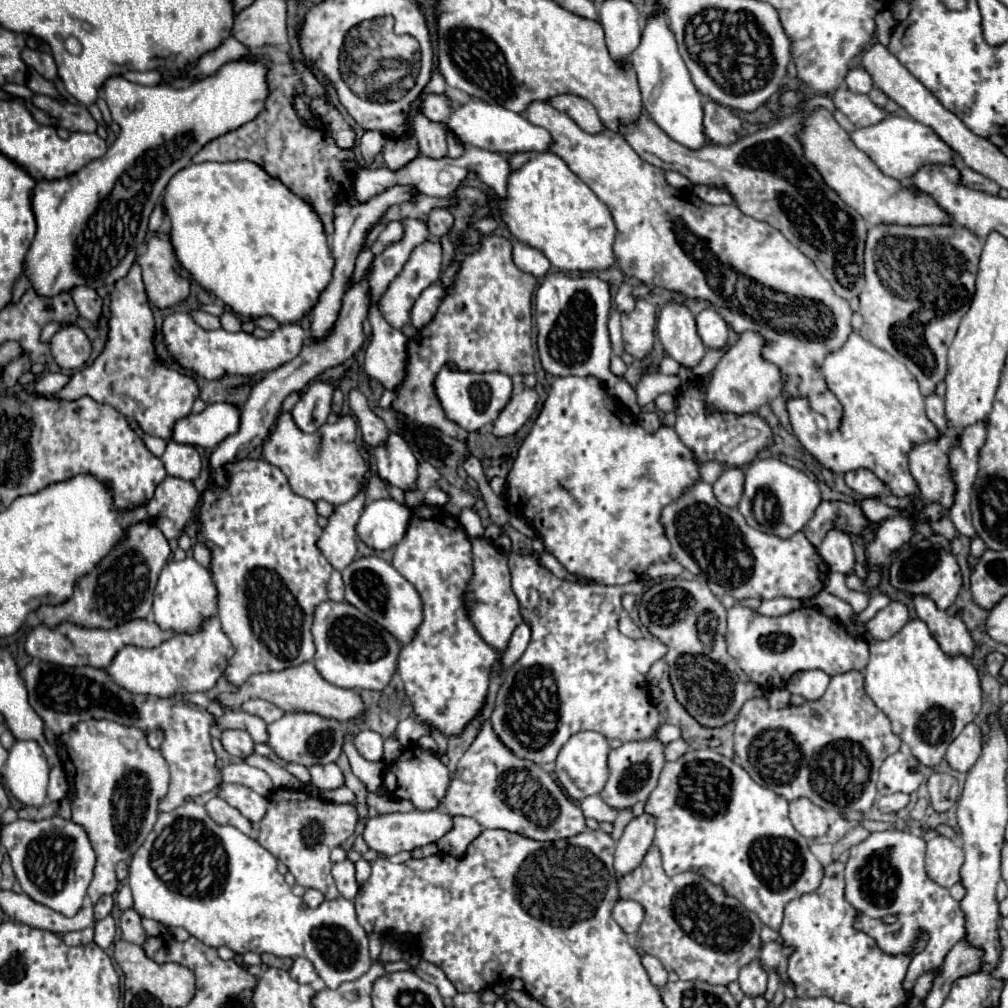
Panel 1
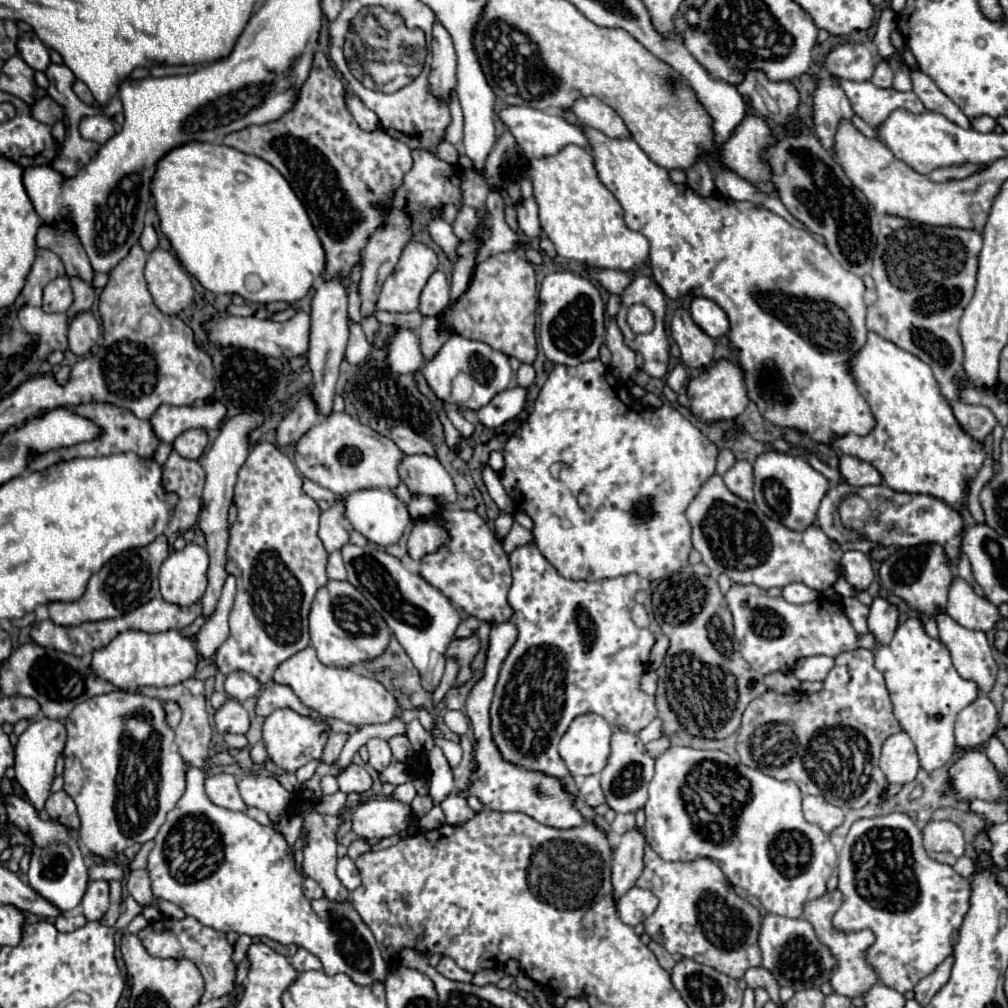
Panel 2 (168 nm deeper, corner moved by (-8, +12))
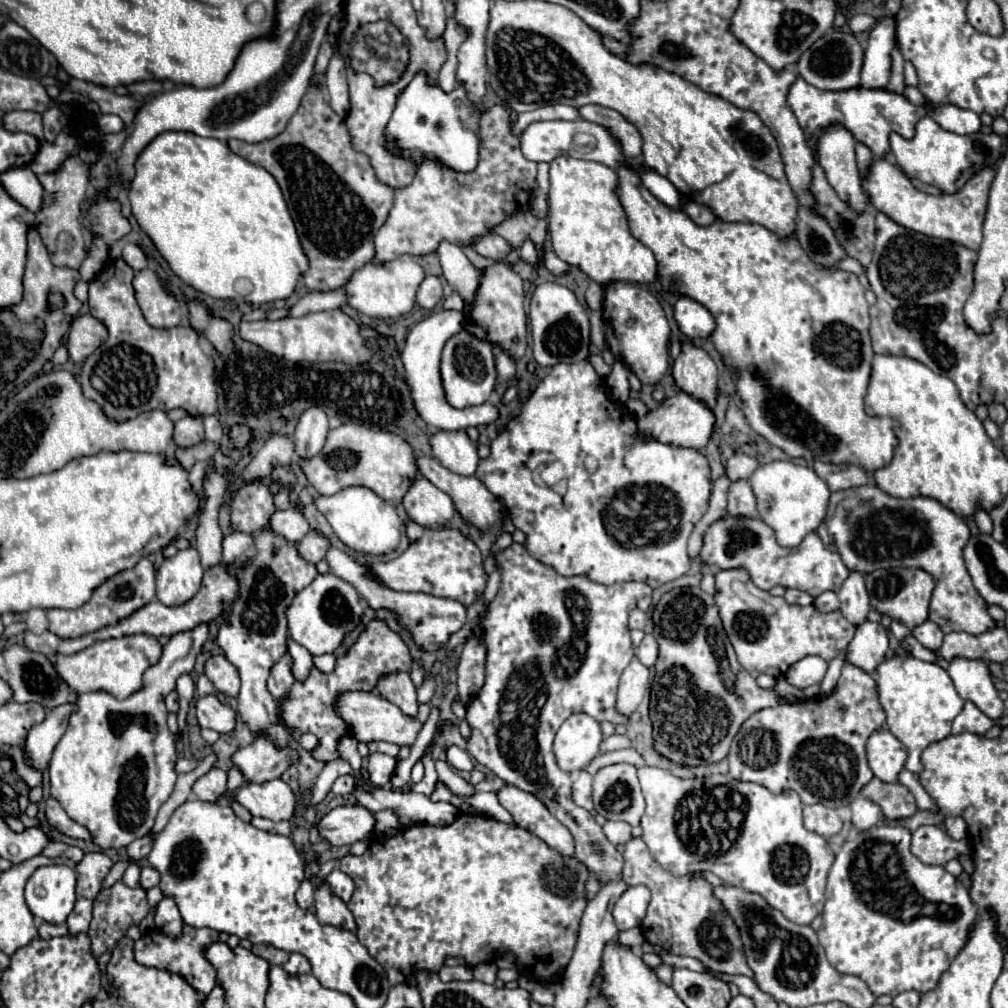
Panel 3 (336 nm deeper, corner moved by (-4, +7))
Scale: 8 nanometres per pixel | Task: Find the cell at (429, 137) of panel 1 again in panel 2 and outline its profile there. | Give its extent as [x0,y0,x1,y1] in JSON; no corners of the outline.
[429,22,457,100]

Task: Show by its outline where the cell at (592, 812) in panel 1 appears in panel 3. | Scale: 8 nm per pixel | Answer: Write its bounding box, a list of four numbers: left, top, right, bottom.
[573,771,593,811]

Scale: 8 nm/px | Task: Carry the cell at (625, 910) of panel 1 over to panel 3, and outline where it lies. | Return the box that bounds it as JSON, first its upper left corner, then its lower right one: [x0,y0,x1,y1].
[613,885,651,931]

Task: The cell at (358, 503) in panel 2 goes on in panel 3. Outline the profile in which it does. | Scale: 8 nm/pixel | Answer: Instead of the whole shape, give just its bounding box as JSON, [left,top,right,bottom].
[313,487,403,555]

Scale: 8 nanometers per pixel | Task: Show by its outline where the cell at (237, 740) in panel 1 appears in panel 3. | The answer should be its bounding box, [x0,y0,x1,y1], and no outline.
[197,695,235,733]

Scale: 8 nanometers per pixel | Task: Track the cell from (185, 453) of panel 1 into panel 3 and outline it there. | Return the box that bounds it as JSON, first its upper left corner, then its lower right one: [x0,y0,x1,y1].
[173,415,205,447]

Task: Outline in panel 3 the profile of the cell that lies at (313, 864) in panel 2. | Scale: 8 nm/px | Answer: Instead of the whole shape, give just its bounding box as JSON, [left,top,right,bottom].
[315,881,355,931]

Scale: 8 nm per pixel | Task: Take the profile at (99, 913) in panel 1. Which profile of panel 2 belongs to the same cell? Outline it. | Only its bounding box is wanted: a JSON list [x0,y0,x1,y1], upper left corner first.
[81,880,109,922]

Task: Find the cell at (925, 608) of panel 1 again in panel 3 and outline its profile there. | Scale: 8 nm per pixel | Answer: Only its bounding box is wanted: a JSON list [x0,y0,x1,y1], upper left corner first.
[947,657,1003,721]

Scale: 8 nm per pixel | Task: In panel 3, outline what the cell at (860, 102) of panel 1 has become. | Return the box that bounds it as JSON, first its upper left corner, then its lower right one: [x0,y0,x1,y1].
[787,77,927,157]

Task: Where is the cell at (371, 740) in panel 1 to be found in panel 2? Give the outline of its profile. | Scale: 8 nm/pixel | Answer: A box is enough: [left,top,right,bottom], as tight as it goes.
[367,738,393,772]

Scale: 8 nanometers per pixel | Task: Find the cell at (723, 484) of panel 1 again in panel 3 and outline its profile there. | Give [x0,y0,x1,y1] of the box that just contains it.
[727,479,755,517]

